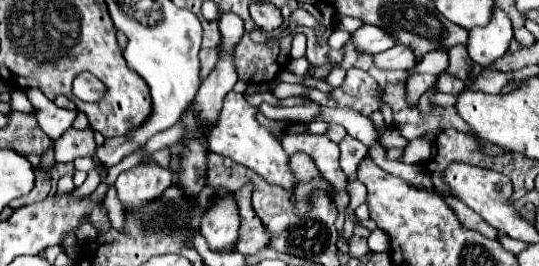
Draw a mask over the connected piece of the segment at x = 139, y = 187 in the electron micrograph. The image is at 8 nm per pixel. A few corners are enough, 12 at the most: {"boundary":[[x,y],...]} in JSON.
{"boundary":[[139,163],[115,181],[127,211],[159,199],[173,173],[157,163]]}

